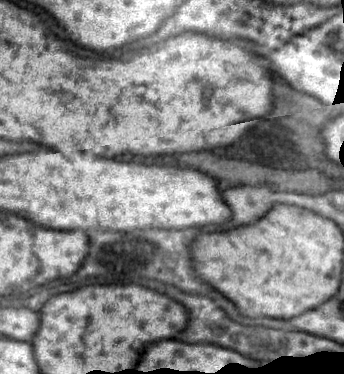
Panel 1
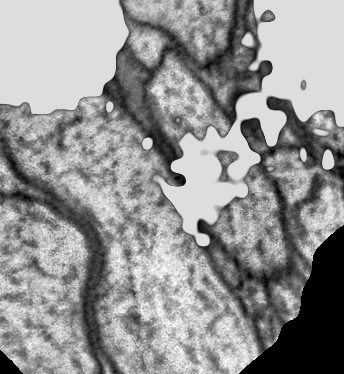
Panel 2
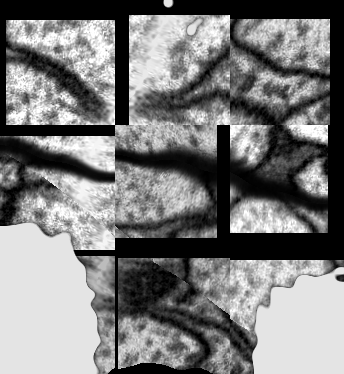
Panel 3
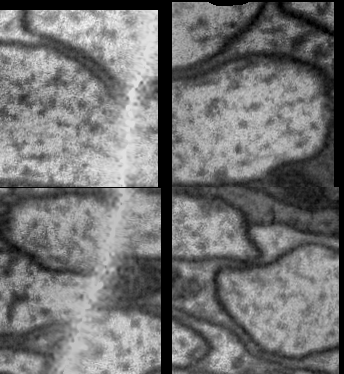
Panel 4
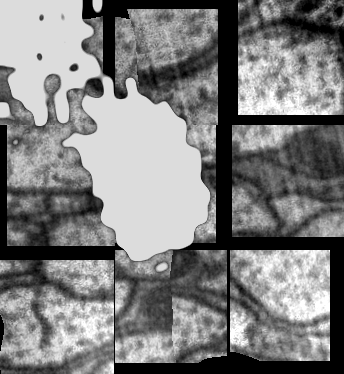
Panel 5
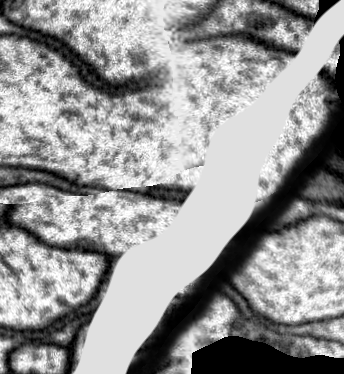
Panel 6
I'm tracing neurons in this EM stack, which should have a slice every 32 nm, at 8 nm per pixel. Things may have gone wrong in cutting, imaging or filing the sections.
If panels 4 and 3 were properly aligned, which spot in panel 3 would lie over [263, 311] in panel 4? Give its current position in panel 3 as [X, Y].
[235, 296]

